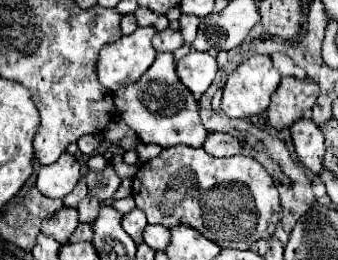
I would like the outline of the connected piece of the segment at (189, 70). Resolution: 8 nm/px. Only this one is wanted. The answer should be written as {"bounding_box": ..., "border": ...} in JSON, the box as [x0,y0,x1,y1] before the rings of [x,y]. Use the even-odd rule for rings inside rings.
{"bounding_box":[175,50,219,98],"border":[[[191,50],[187,56],[177,60],[177,68],[175,68],[179,80],[183,82],[185,88],[193,92],[195,98],[201,98],[203,92],[211,86],[217,70],[219,66],[215,56],[197,50]]]}

